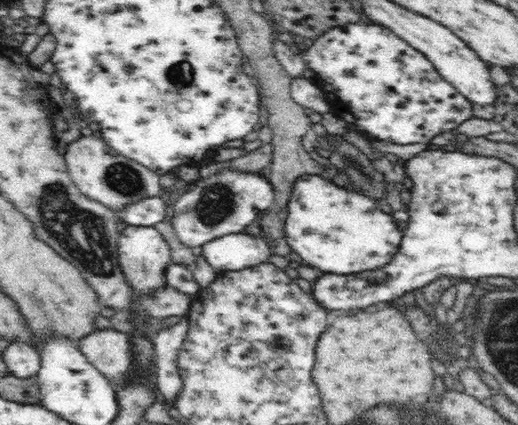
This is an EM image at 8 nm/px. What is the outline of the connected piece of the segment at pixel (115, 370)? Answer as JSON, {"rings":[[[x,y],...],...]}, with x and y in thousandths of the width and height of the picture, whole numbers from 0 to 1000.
{"rings":[[[180,779],[168,784],[156,802],[149,802],[156,831],[183,859],[226,915],[230,906],[245,901],[245,878],[257,868],[253,840],[253,807],[245,784],[230,779]]]}

